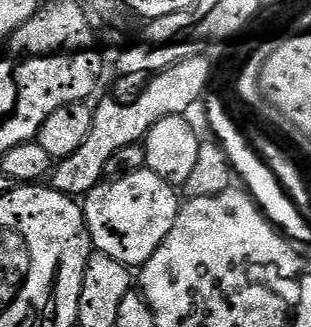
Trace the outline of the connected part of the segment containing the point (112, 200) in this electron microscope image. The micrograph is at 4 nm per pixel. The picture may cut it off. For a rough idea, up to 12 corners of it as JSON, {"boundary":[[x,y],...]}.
{"boundary":[[147,167],[82,201],[93,250],[142,267],[181,194]]}

